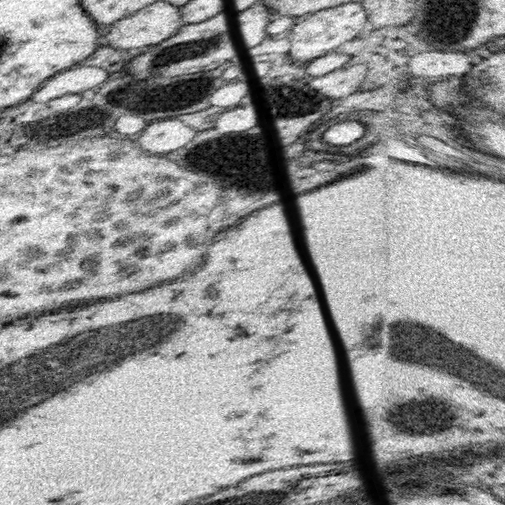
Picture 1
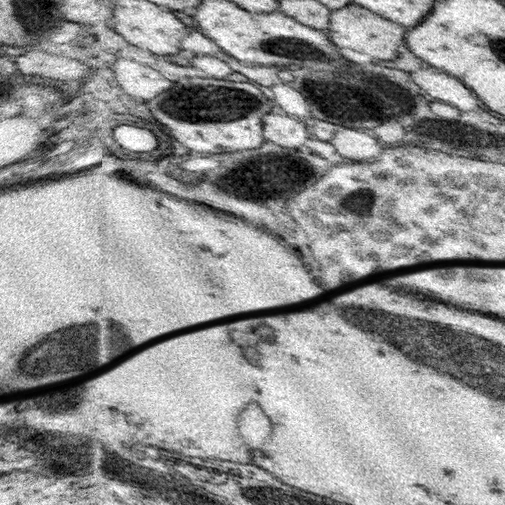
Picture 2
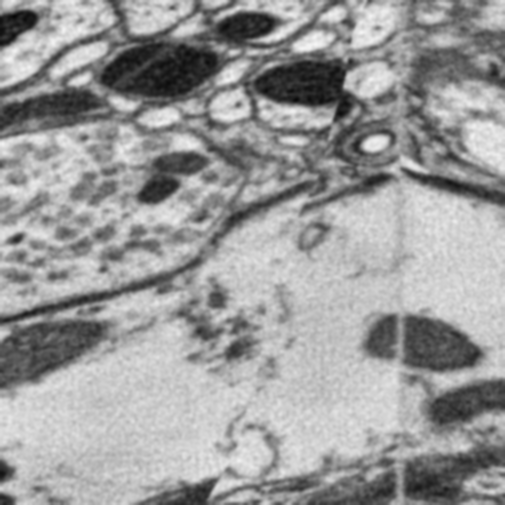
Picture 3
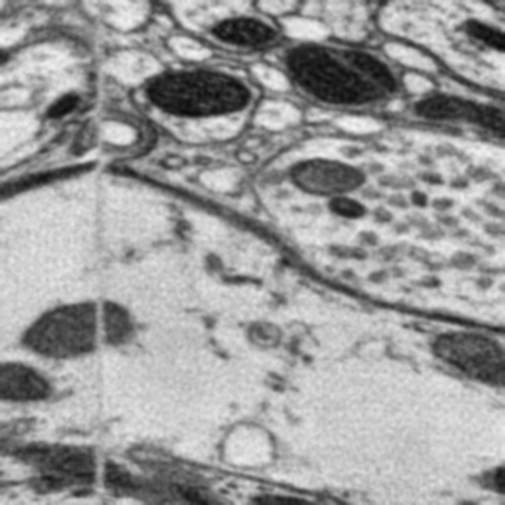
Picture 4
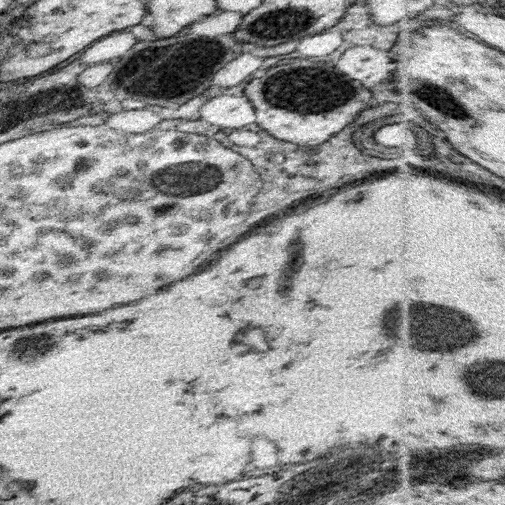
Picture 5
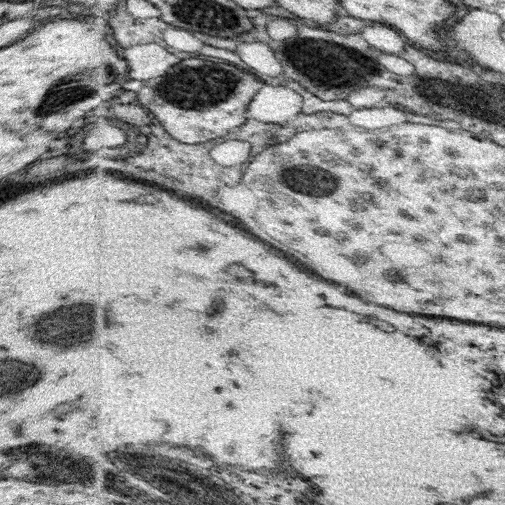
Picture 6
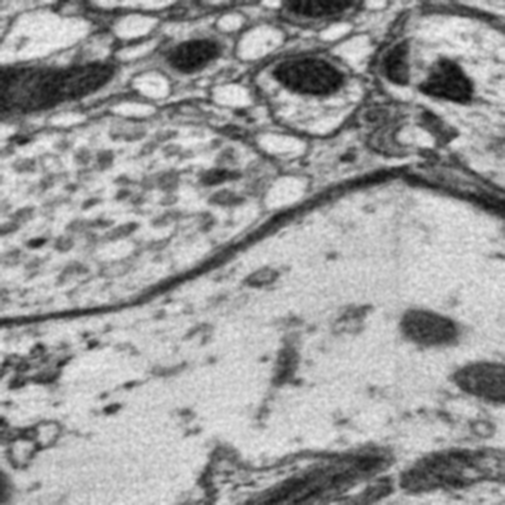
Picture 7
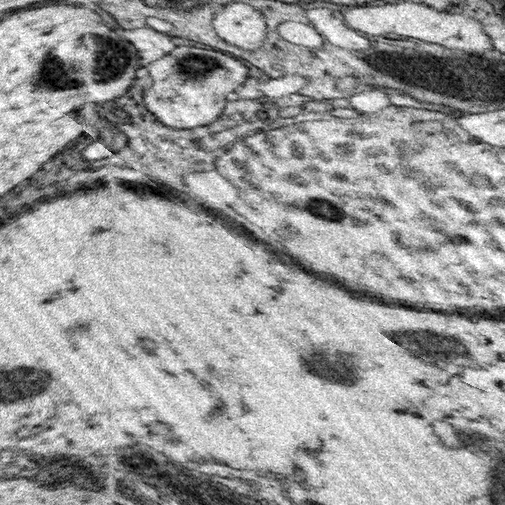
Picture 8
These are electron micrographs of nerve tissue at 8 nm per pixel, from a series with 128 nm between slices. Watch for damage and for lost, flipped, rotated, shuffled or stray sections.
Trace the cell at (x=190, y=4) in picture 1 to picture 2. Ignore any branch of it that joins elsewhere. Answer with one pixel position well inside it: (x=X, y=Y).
(x=309, y=11)

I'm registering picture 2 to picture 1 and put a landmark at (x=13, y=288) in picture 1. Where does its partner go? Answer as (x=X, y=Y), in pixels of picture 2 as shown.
(x=496, y=277)

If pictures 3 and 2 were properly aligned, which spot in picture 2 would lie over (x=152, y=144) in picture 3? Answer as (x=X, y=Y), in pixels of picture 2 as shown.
(x=360, y=168)

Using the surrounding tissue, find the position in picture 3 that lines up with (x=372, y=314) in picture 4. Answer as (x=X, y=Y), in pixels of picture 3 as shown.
(x=137, y=302)

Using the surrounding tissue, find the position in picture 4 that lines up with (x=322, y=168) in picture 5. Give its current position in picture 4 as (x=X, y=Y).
(x=182, y=168)

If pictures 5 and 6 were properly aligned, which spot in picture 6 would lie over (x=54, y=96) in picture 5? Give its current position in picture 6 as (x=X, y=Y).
(x=450, y=96)

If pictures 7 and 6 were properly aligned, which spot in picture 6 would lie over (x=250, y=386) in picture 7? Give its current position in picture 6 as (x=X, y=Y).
(x=246, y=382)

